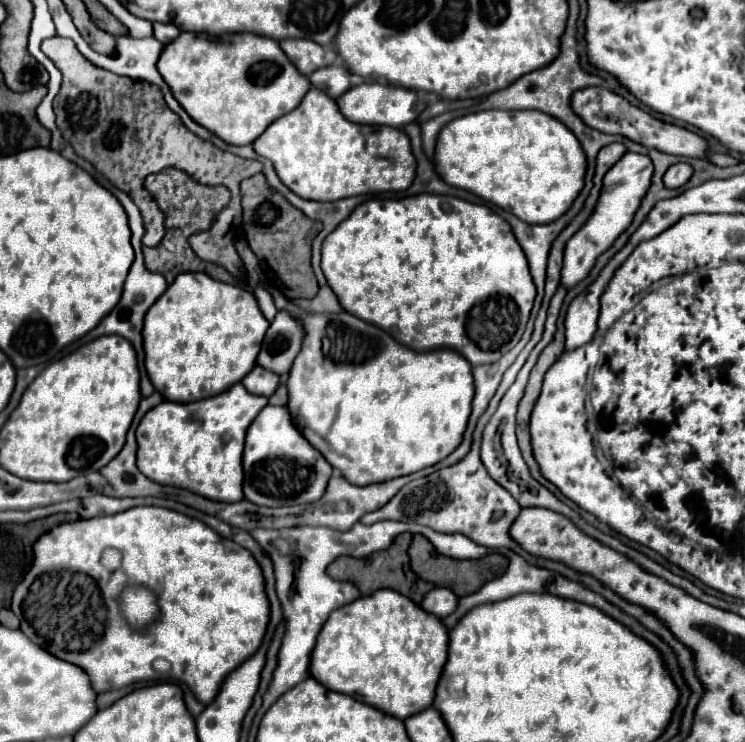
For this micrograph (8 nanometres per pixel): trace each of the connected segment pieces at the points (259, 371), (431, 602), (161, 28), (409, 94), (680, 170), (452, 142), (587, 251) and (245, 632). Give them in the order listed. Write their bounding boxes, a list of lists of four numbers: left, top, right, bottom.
[[242,365,278,397],[420,587,458,617],[154,23,180,45],[336,83,426,129],[664,163,692,189],[434,109,586,223],[560,153,654,289],[10,507,270,705]]

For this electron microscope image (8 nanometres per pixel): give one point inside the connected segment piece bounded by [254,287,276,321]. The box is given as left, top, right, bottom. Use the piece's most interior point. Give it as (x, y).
(264, 298)

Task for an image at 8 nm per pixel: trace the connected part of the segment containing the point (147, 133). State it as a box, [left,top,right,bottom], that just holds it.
[40,37,262,247]

